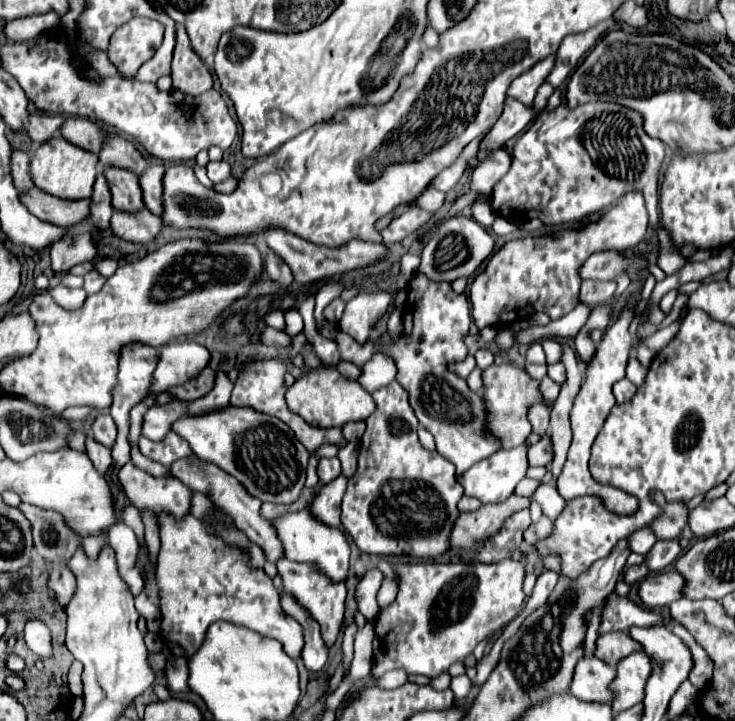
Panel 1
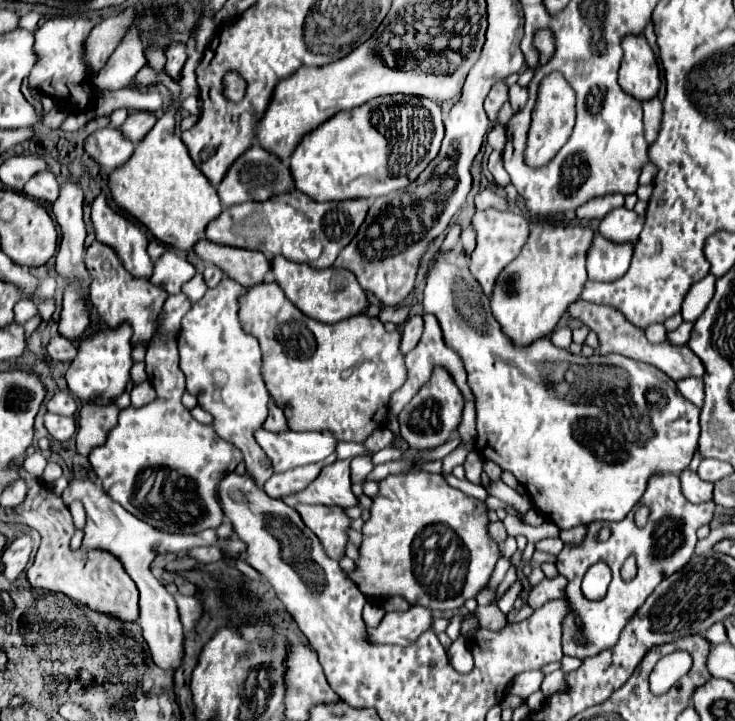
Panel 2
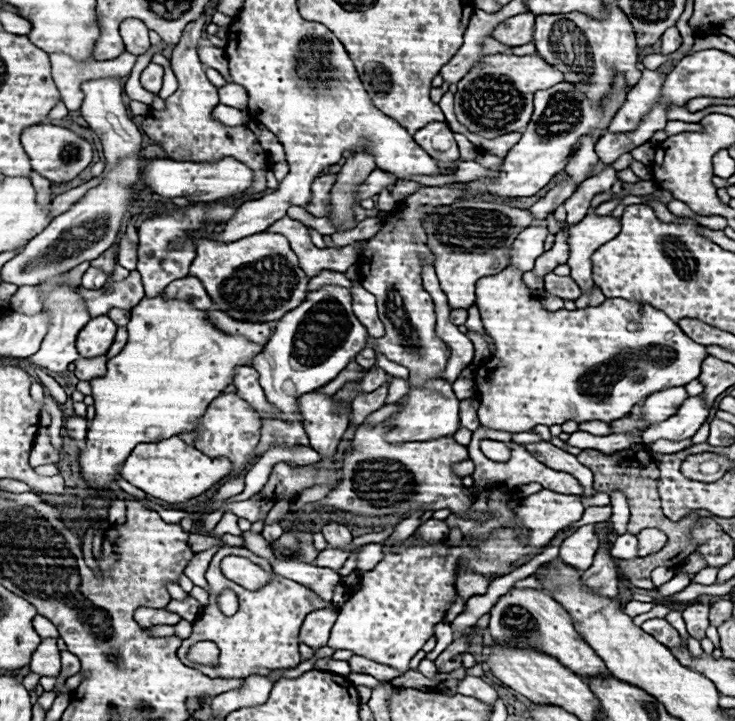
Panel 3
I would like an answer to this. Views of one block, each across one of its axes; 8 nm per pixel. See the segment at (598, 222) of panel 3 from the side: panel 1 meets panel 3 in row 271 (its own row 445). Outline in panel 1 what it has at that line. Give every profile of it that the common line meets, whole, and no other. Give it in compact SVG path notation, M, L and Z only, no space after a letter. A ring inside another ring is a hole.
M630 298L628 308L620 314L618 322L612 324L602 342L596 348L594 358L588 362L586 370L584 370L584 380L580 386L580 392L574 400L572 412L570 412L570 424L572 424L572 446L568 450L568 458L566 464L556 480L558 484L558 492L562 498L568 500L568 496L598 496L602 500L602 504L612 512L612 514L634 514L638 510L638 500L636 497L629 495L620 489L610 485L602 485L596 482L590 472L588 472L588 458L591 456L591 447L594 443L596 434L600 432L610 408L616 404L614 402L614 394L612 394L612 386L624 378L624 370L626 370L626 362L628 362L628 354L632 348L632 336L628 334L628 324L634 318L634 304L636 298Z

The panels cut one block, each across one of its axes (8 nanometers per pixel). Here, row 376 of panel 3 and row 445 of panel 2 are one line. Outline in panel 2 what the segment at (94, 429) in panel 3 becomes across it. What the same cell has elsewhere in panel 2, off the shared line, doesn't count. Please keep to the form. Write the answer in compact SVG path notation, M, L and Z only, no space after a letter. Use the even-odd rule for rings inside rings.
M180 292L168 296L162 308L162 330L154 334L154 342L150 342L145 356L145 371L148 380L152 382L156 391L156 400L142 406L142 408L128 408L120 410L118 424L108 432L106 442L94 448L88 456L96 476L100 478L106 494L122 504L134 516L150 522L154 528L164 532L180 532L180 534L198 534L206 528L218 528L222 522L222 508L216 498L216 488L224 474L232 472L236 464L242 460L240 450L222 440L212 426L202 426L192 414L184 408L182 396L185 391L185 378L179 368L179 351L176 344L176 334L180 320L190 310L190 300Z

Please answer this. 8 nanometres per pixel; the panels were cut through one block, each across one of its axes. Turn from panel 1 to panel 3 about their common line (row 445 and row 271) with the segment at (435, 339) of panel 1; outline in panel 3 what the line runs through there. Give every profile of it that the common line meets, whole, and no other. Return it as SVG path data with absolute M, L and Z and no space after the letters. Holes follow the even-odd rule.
M474 198L470 200L460 200L454 202L450 206L440 206L434 208L430 214L426 214L424 218L424 230L426 230L426 246L432 250L434 254L434 268L440 280L440 288L448 298L448 306L450 310L456 308L470 308L474 304L474 286L478 282L478 278L488 276L488 274L498 274L500 270L504 270L510 262L510 248L512 242L518 238L518 234L528 228L534 222L534 216L530 210L520 210L520 208L510 208L506 204L496 204L496 202L478 202Z

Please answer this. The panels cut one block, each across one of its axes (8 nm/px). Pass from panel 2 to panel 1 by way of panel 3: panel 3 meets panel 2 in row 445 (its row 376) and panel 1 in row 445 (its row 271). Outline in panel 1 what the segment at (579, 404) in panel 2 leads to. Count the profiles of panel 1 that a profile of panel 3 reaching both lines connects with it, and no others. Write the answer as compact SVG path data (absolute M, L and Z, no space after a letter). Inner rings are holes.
M504 362L492 364L484 370L484 400L488 410L488 428L494 430L492 434L500 438L502 448L520 446L530 436L530 422L526 418L526 410L534 402L542 402L538 392L538 380L532 380L524 370Z

